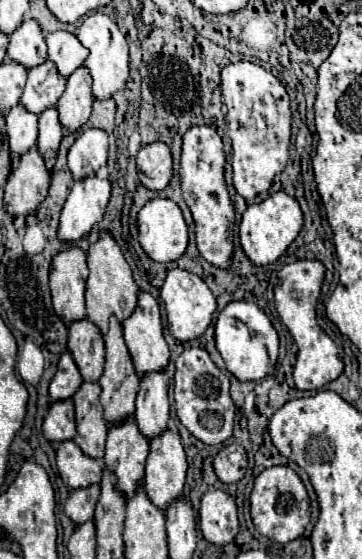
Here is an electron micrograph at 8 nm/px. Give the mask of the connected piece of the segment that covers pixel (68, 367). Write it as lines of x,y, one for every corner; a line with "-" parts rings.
64,353
58,363
58,371
50,383
52,401
70,399
80,389
80,385
82,385
82,375
80,375
76,363
72,361
70,353

